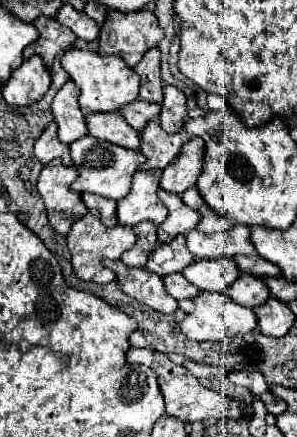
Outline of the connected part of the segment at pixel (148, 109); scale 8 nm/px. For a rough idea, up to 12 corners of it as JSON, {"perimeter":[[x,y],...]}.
{"perimeter":[[135,100],[121,108],[123,118],[139,132],[157,120],[161,106]]}

